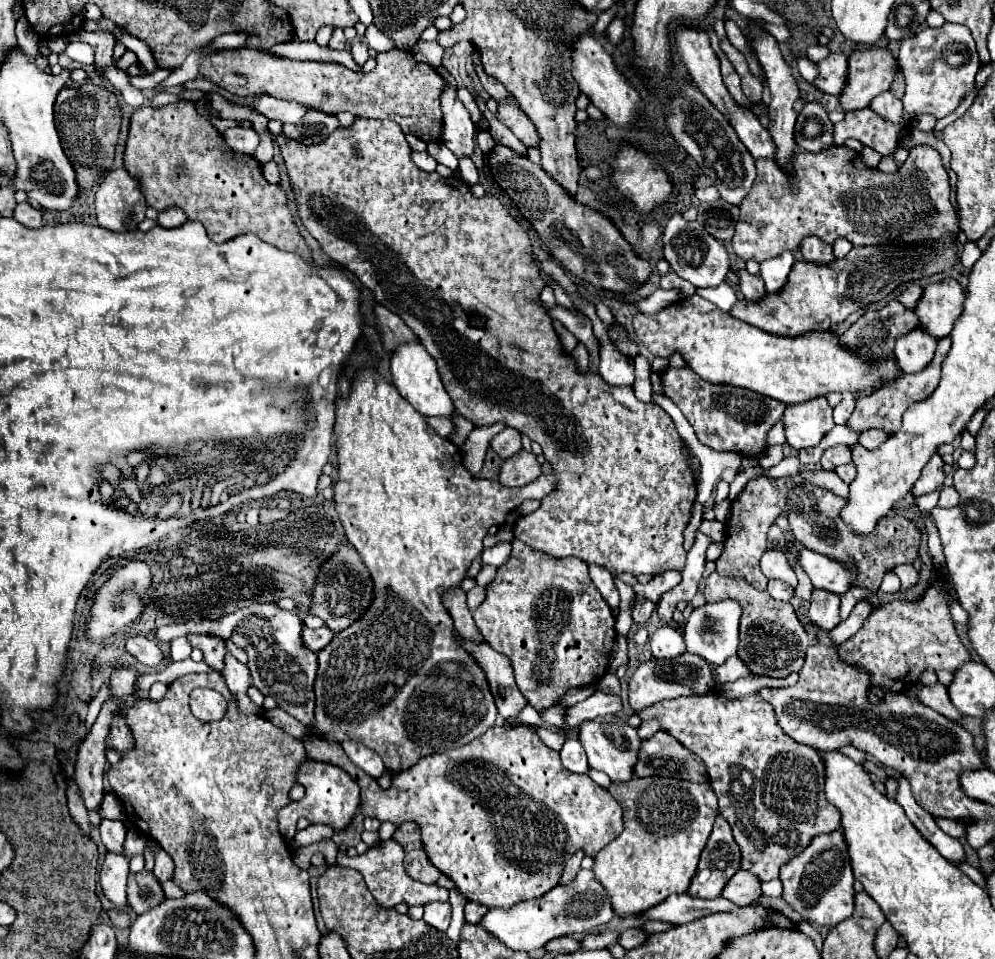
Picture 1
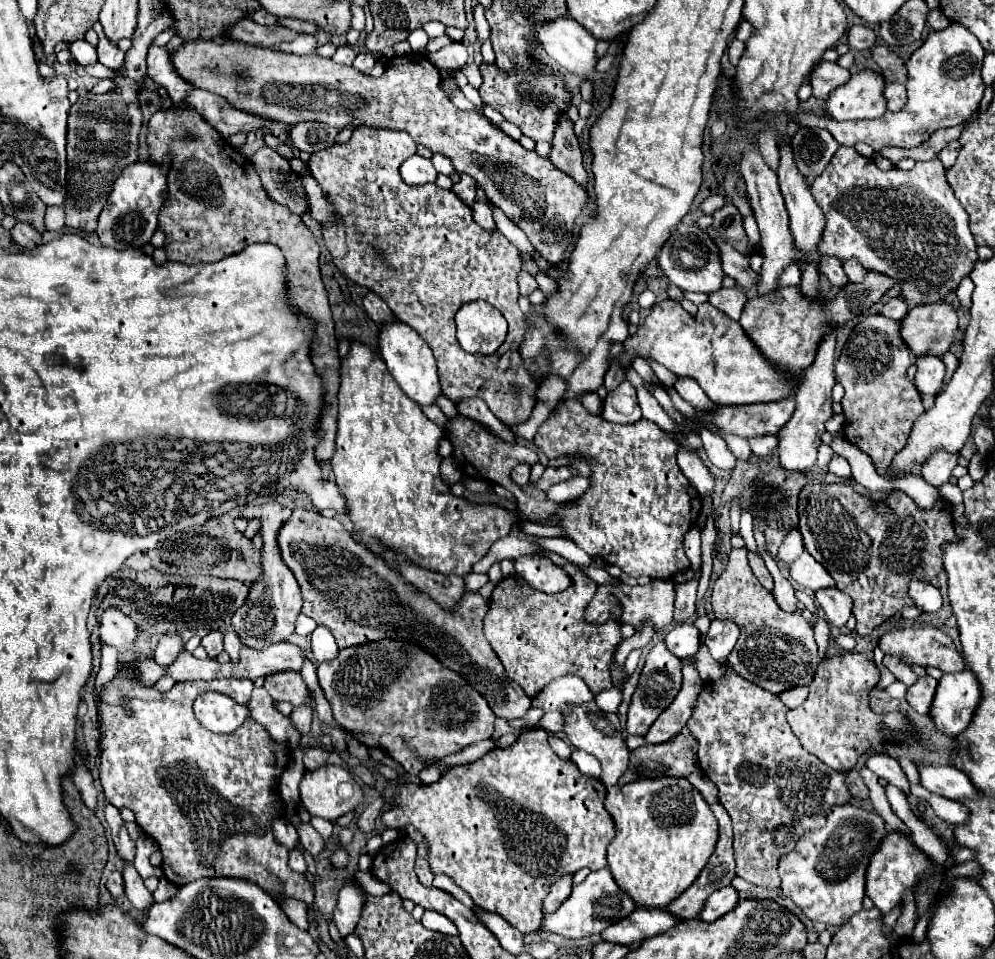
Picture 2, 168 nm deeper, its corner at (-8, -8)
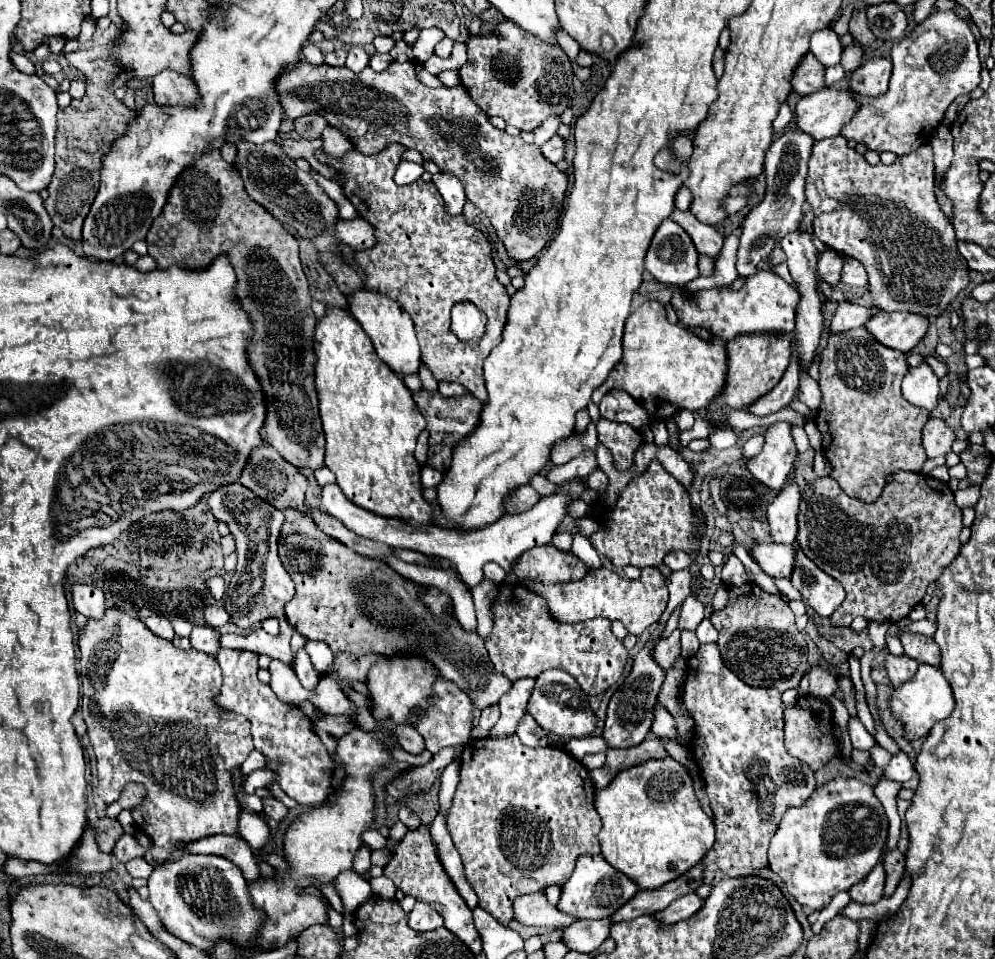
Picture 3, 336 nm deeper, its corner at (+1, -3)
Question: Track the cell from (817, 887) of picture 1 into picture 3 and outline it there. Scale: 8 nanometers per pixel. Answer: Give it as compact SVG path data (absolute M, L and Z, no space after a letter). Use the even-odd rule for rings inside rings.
M833 779L819 785L807 805L789 809L769 845L769 867L781 877L801 907L821 911L831 899L861 881L881 857L887 841L887 817L873 789L857 779Z

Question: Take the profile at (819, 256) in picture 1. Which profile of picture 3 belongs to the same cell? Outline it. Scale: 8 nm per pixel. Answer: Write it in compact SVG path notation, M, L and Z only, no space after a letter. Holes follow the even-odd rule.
M825 251L819 255L819 265L817 265L817 273L823 281L827 281L829 285L837 285L841 281L841 257L835 251Z

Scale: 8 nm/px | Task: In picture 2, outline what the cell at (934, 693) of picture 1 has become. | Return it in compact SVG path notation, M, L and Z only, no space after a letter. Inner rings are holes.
M920 676L912 686L908 686L908 692L906 692L908 704L920 714L928 714L928 708L936 692L936 684L938 682L932 676Z

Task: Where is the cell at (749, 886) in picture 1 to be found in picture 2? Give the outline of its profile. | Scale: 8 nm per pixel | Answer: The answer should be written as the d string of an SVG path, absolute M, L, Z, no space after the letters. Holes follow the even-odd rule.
M724 886L724 888L712 892L708 902L704 902L704 910L700 910L700 918L704 922L712 922L712 920L724 916L728 910L732 910L738 900L740 900L738 892L732 886Z

